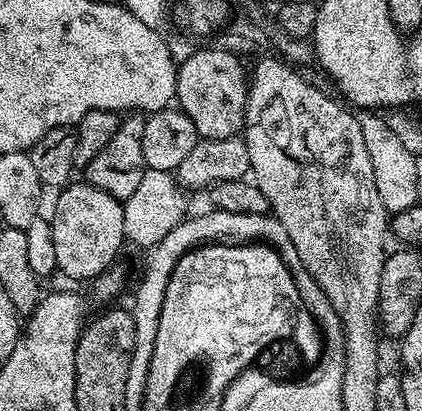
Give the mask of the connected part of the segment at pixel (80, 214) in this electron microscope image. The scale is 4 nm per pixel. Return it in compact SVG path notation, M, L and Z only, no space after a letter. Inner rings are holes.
M75 180L58 191L55 211L49 214L53 245L57 255L58 273L72 278L75 282L94 280L105 271L112 269L119 249L125 245L122 212L124 203L101 192L85 180Z

